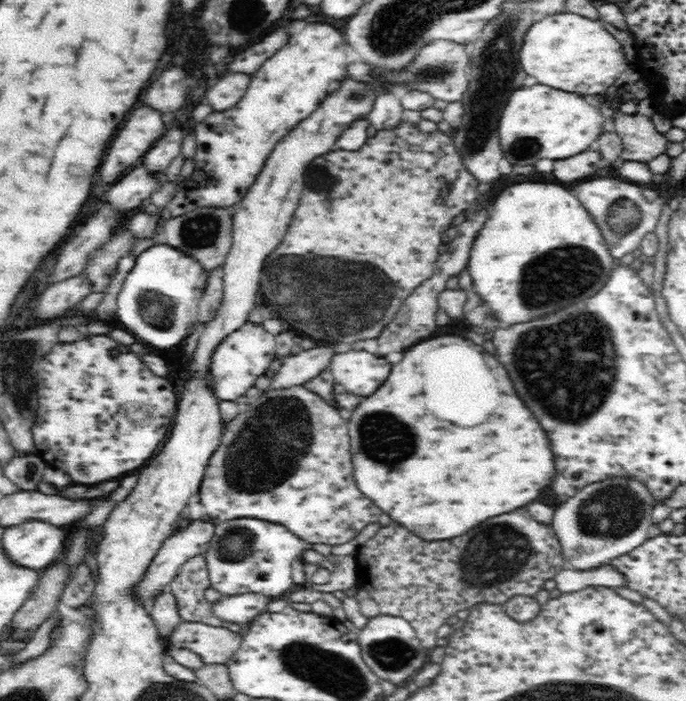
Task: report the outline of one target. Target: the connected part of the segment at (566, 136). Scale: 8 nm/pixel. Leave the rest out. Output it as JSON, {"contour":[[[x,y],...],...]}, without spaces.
{"contour":[[[530,86],[516,90],[506,103],[498,123],[503,156],[514,166],[533,165],[536,160],[562,160],[584,152],[600,134],[596,134],[598,109],[578,94],[564,94],[548,86]]]}

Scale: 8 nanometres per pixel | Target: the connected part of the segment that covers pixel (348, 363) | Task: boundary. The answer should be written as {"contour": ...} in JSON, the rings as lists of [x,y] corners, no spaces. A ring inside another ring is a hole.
{"contour":[[[350,350],[350,352],[333,356],[329,368],[332,370],[335,383],[344,386],[346,393],[368,396],[368,394],[376,392],[376,388],[386,382],[392,366],[384,358],[378,358],[366,350]]]}

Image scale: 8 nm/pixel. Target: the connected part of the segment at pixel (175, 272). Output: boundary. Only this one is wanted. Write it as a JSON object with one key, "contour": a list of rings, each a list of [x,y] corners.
{"contour":[[[156,243],[142,251],[135,258],[135,265],[127,274],[121,291],[117,294],[117,320],[120,326],[125,326],[136,338],[150,348],[170,350],[178,346],[190,334],[190,322],[196,322],[197,306],[203,295],[209,273],[192,257],[168,245]]]}

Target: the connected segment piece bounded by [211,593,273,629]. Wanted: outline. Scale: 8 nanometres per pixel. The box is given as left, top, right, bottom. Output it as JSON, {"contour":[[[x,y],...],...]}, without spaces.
{"contour":[[[260,593],[224,597],[224,601],[220,604],[218,602],[211,603],[212,613],[214,616],[221,615],[230,623],[236,623],[245,629],[250,624],[251,619],[255,619],[259,614],[266,612],[266,604],[270,600],[273,600],[272,597]]]}

